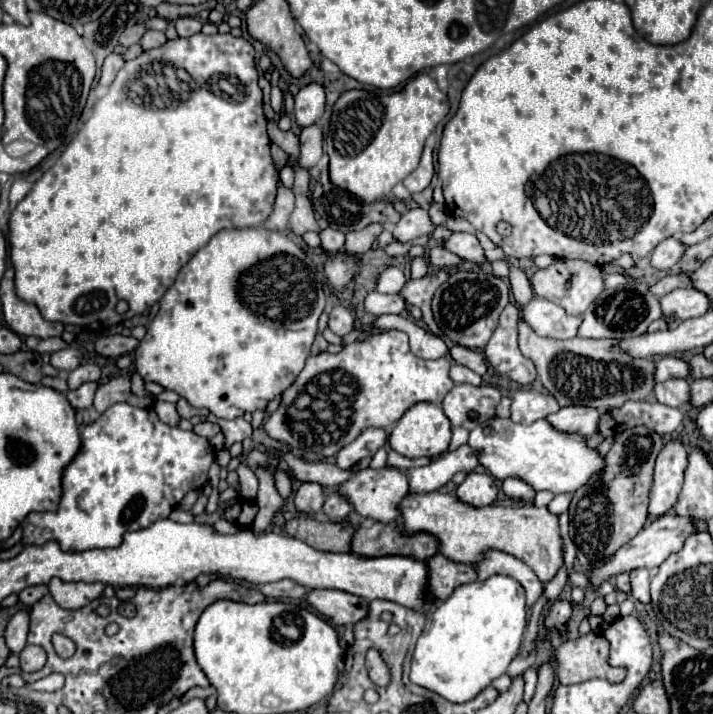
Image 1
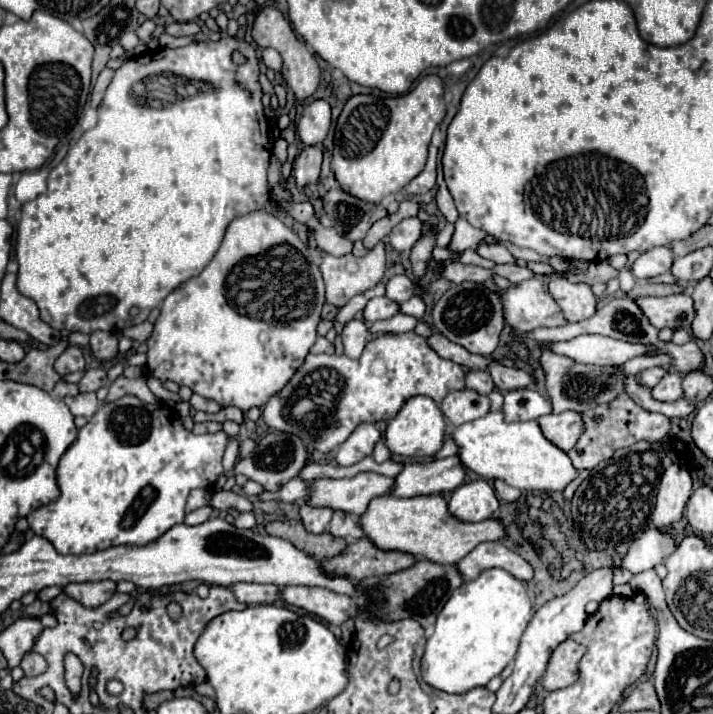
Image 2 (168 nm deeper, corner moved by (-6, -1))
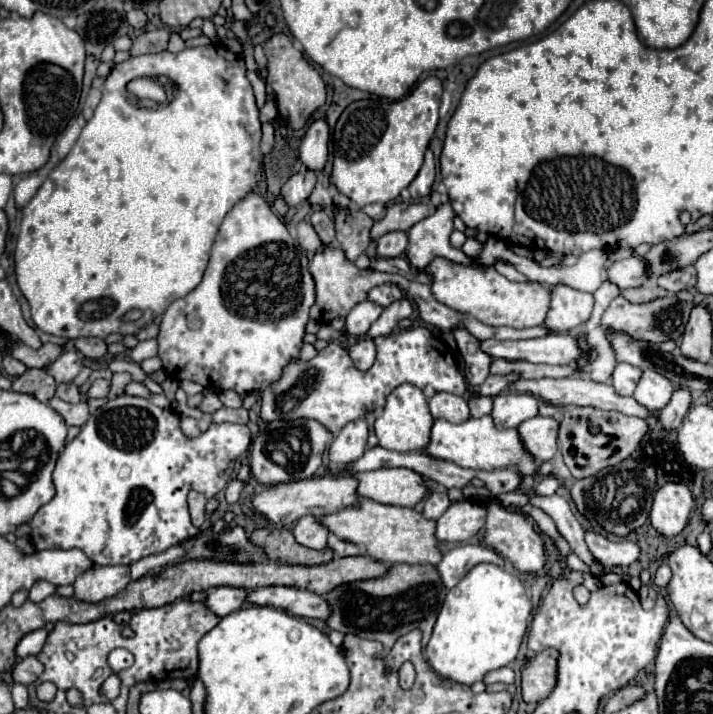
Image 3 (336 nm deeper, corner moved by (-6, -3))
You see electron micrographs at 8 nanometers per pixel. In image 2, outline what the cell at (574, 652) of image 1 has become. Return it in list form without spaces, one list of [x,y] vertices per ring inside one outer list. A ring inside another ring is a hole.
[[[566,639],[564,643],[560,643],[554,649],[548,669],[540,681],[542,687],[546,691],[556,691],[574,683],[574,679],[578,679],[578,659],[582,659],[582,655],[584,647],[574,639]]]

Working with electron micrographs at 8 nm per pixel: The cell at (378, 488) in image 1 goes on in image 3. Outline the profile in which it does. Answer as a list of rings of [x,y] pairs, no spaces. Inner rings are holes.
[[[350,475],[344,477],[312,477],[304,481],[290,481],[290,483],[278,483],[272,487],[264,487],[252,497],[252,507],[256,513],[260,513],[270,523],[282,523],[284,527],[290,527],[294,521],[298,521],[304,515],[326,515],[336,513],[344,507],[356,505],[360,499],[356,495],[358,481]]]

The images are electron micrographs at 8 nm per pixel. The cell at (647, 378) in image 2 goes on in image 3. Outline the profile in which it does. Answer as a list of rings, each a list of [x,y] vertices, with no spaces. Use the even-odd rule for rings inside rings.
[[[618,363],[614,367],[610,383],[612,383],[612,387],[616,389],[618,395],[630,397],[634,393],[634,389],[636,389],[636,383],[638,383],[640,375],[642,375],[642,371],[638,367],[634,367],[630,363]]]

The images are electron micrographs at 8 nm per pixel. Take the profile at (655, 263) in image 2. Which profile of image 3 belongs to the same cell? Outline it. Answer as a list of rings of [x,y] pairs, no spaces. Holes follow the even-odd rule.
[[[638,255],[622,259],[612,263],[606,269],[606,279],[614,283],[618,289],[628,289],[628,287],[640,287],[648,281],[648,267],[646,261],[640,259]]]

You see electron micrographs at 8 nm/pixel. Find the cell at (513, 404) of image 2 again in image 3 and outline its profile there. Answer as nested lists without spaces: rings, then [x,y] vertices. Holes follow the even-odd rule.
[[[502,393],[492,399],[492,419],[498,429],[518,427],[522,421],[538,415],[538,401],[528,393]]]

